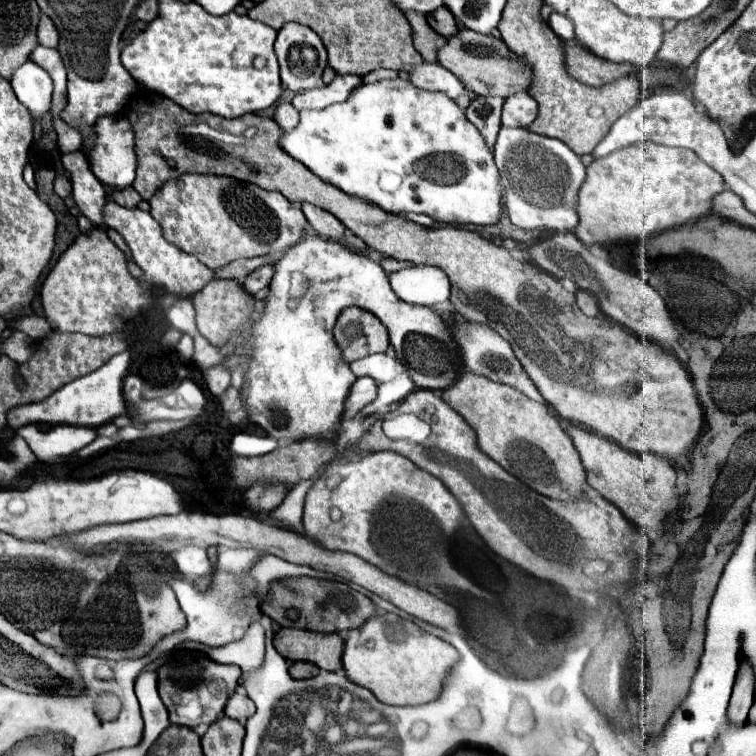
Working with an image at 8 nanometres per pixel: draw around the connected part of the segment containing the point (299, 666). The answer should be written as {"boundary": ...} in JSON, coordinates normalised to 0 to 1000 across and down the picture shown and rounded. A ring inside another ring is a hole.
{"boundary":[[[386,877],[384,880],[384,893],[389,898],[407,898],[407,896],[415,896],[423,885],[413,877]]]}

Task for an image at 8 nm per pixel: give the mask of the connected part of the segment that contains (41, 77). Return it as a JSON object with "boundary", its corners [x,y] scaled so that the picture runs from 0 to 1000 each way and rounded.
{"boundary":[[[34,81],[32,89],[21,91],[13,110],[26,136],[32,136],[40,144],[42,157],[58,155],[66,147],[69,104],[53,86]]]}

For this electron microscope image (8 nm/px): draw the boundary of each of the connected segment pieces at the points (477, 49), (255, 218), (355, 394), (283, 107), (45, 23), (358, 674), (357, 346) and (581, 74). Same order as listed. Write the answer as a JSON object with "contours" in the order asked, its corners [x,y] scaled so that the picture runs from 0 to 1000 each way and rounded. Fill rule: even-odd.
{"contours":[[[[611,38],[606,46],[595,49],[593,57],[579,67],[579,83],[614,104],[616,115],[630,126],[669,131],[677,123],[698,120],[698,115],[704,112],[704,89],[698,86],[698,81],[675,67],[672,60],[653,46],[635,46],[630,41]]],[[[246,229],[225,237],[198,263],[198,274],[217,313],[278,356],[291,356],[312,343],[373,335],[394,321],[407,300],[402,282],[373,255],[288,231]]],[[[474,499],[460,522],[455,554],[466,554],[468,549],[474,549],[484,536],[489,536],[497,528],[497,520],[500,520],[500,512],[492,499]]],[[[370,136],[368,144],[365,144],[365,152],[362,152],[362,160],[376,171],[376,173],[384,173],[386,168],[392,168],[397,152],[394,147],[384,139],[384,136]]],[[[53,20],[53,33],[50,33],[50,57],[61,60],[61,62],[77,62],[77,41],[69,30],[69,25],[63,25],[63,20]]],[[[519,811],[497,813],[476,832],[463,835],[452,866],[460,898],[489,911],[511,933],[558,933],[579,925],[606,872],[608,866],[595,851],[553,832],[545,821],[534,829]]],[[[458,406],[452,417],[447,417],[442,448],[452,462],[452,475],[458,480],[492,467],[508,467],[516,456],[511,433],[476,406]]],[[[754,52],[743,57],[746,57],[746,78],[749,78],[751,99],[757,99],[762,107],[772,112],[794,115],[841,94],[841,89],[831,83],[810,83],[780,73],[778,65],[767,62],[765,52]]]]}

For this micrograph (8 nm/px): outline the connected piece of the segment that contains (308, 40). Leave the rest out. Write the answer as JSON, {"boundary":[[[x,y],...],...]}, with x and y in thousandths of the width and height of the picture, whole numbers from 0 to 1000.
{"boundary":[[[378,30],[365,49],[362,57],[362,70],[368,75],[368,86],[370,86],[370,102],[373,110],[394,123],[394,120],[405,120],[405,118],[415,118],[421,112],[426,112],[426,94],[434,86],[434,73],[431,65],[423,54],[423,49],[405,33],[397,30]]]}

